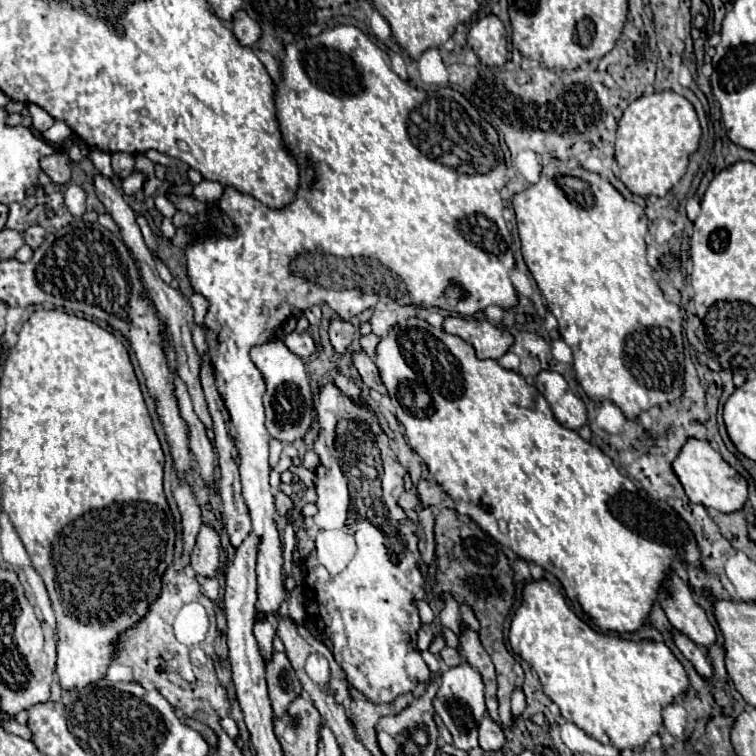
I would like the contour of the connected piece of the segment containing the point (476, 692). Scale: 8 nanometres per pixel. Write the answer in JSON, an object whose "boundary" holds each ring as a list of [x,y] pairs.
{"boundary":[[[466,661],[460,663],[458,667],[444,671],[442,683],[440,683],[436,699],[434,699],[434,709],[442,717],[444,725],[448,727],[448,731],[452,735],[452,745],[456,749],[468,751],[472,747],[478,747],[478,725],[486,713],[484,683],[482,683],[480,673],[474,667],[470,667]]]}

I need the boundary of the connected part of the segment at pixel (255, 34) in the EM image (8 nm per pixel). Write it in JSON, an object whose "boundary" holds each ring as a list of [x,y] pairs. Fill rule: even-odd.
{"boundary":[[[238,11],[234,15],[234,21],[232,21],[232,33],[238,37],[238,41],[244,45],[244,47],[254,47],[262,35],[260,31],[260,25],[246,13],[246,11]]]}

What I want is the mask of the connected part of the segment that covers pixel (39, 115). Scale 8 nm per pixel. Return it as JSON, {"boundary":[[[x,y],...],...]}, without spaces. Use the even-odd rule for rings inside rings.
{"boundary":[[[28,105],[28,111],[32,115],[32,125],[36,131],[44,133],[46,129],[50,129],[54,125],[54,117],[50,113],[46,113],[42,107],[38,105]]]}

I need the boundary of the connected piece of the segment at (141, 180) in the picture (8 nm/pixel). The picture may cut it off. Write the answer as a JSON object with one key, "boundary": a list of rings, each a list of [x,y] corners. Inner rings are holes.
{"boundary":[[[134,169],[128,177],[120,179],[120,183],[122,183],[122,191],[124,191],[126,195],[136,195],[136,193],[144,187],[146,179],[148,179],[148,175],[146,175],[144,171],[136,171],[136,169]]]}

